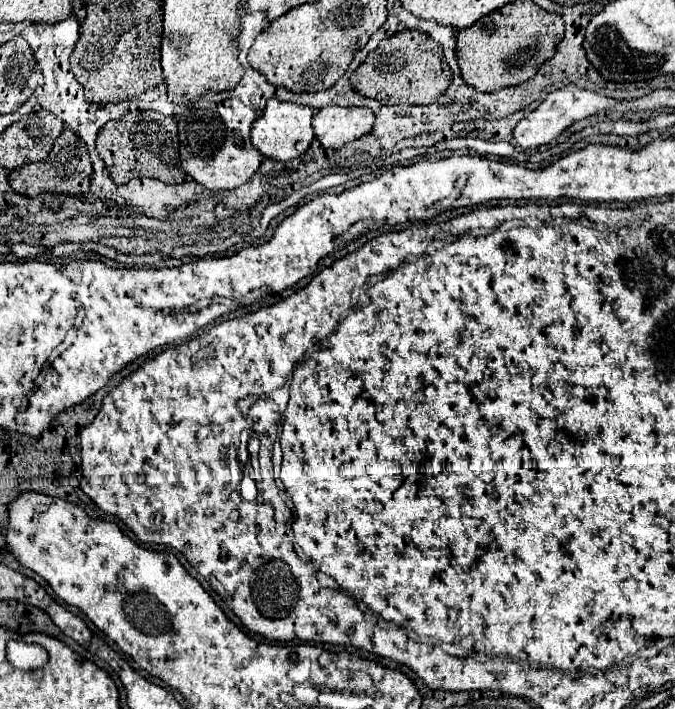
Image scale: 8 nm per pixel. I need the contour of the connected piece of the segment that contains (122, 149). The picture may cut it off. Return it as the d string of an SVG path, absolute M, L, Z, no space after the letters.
M129 111L121 119L109 123L109 127L103 127L97 135L97 153L105 161L109 175L117 185L123 185L135 177L153 177L167 185L185 181L185 173L179 165L177 123L173 117L157 111Z

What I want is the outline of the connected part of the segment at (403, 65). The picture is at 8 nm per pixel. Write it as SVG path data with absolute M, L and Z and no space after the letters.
M399 31L381 41L377 51L367 55L349 81L355 93L371 97L383 105L393 105L395 101L407 105L429 105L449 87L451 71L439 43L419 31Z

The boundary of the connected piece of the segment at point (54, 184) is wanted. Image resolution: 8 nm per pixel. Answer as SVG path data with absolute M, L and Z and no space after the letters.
M65 129L59 137L57 143L53 145L53 151L49 153L49 157L41 163L31 163L25 167L19 167L17 171L9 173L9 183L11 189L19 195L25 197L37 197L41 193L63 193L63 195L85 195L89 191L89 181L91 181L91 157L87 153L85 143L81 143L81 139L77 139L77 135L73 135L73 131Z

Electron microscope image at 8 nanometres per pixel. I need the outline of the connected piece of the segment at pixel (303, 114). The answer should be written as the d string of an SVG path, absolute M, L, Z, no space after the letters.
M269 99L263 115L259 119L255 119L255 123L253 123L251 141L261 151L263 157L275 159L275 161L291 161L295 157L303 155L315 137L313 127L311 127L311 117L313 117L311 107L301 107L295 103Z

